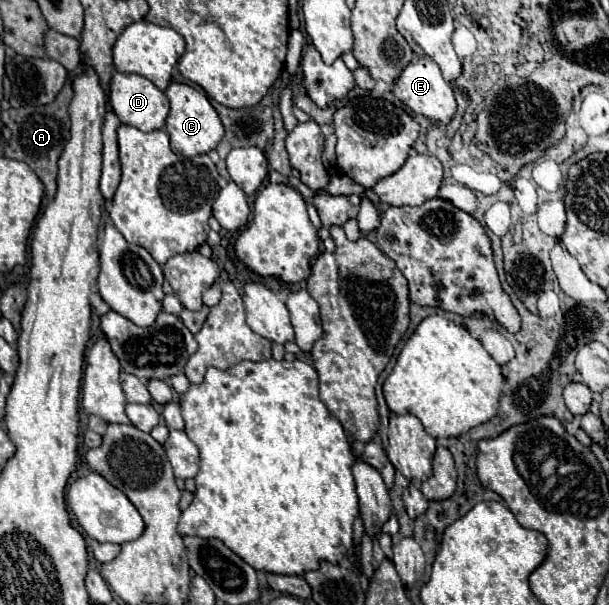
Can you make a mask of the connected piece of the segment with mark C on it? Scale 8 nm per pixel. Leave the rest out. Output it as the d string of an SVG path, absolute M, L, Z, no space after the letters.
M170 83L166 89L166 97L170 101L170 113L166 117L166 133L170 135L172 151L184 157L194 157L216 149L216 145L224 137L224 127L220 123L216 109L210 105L208 97L186 83Z

